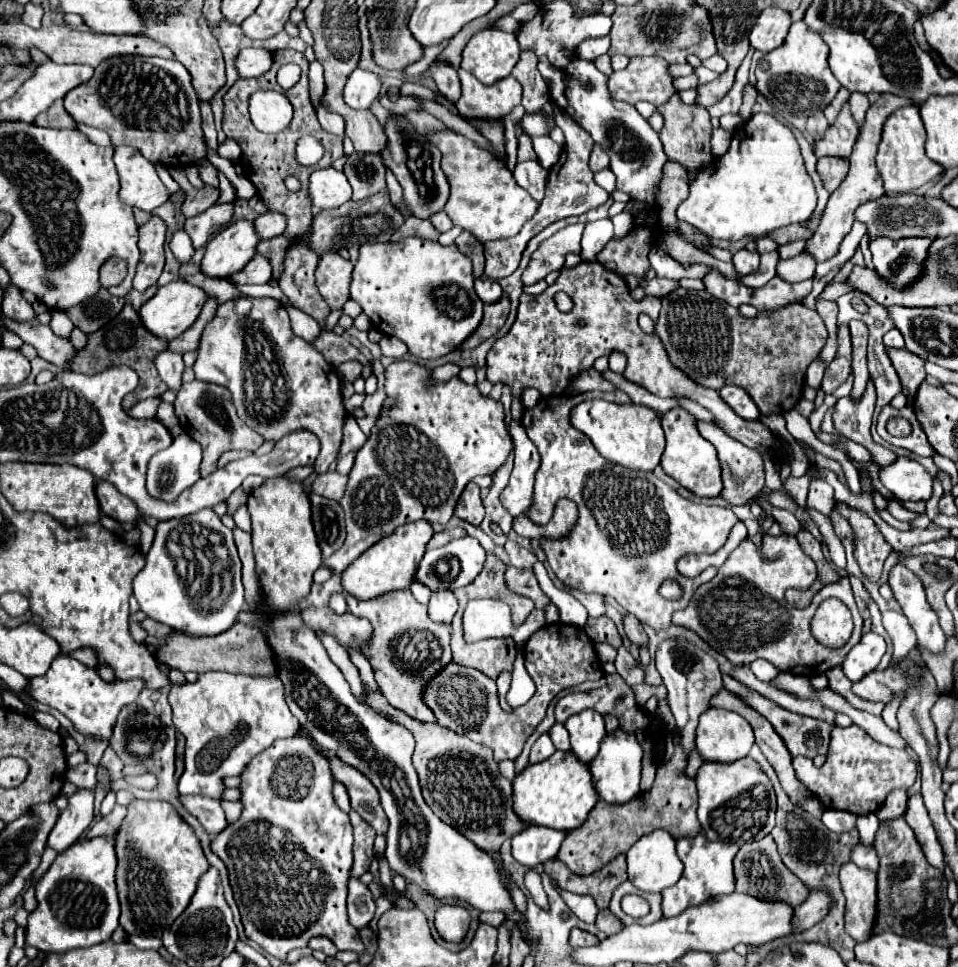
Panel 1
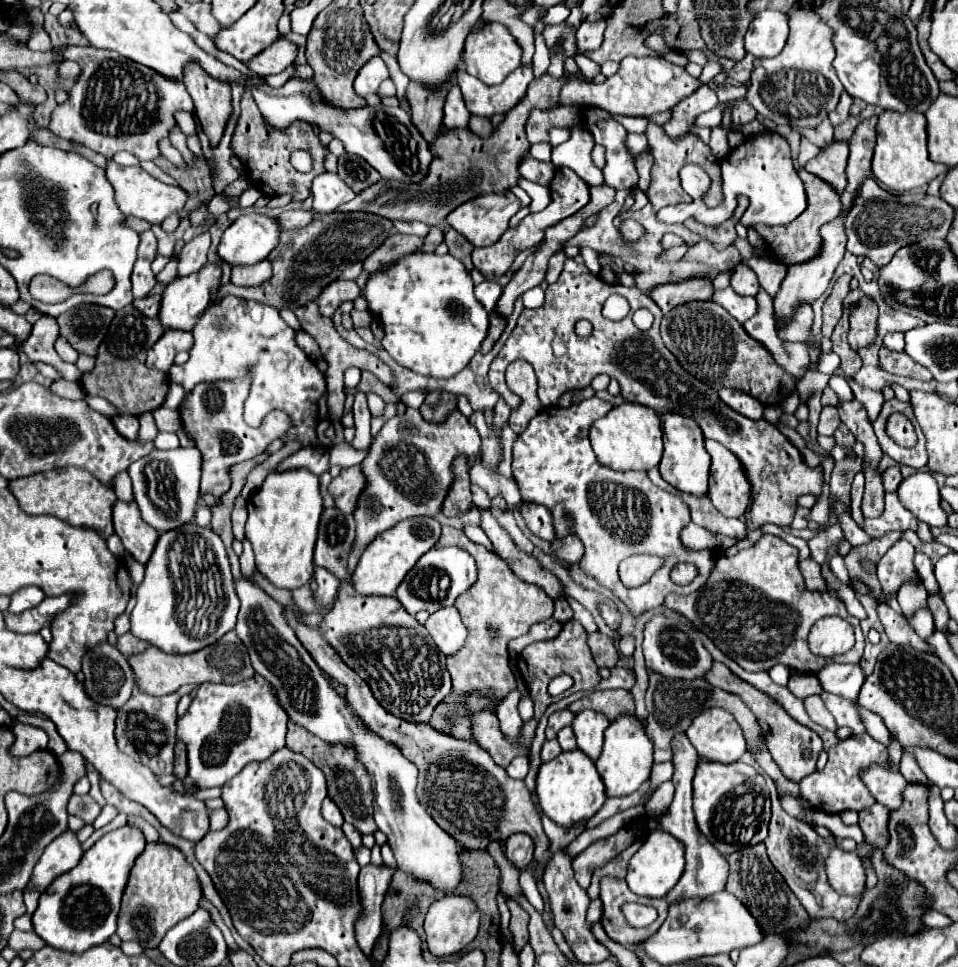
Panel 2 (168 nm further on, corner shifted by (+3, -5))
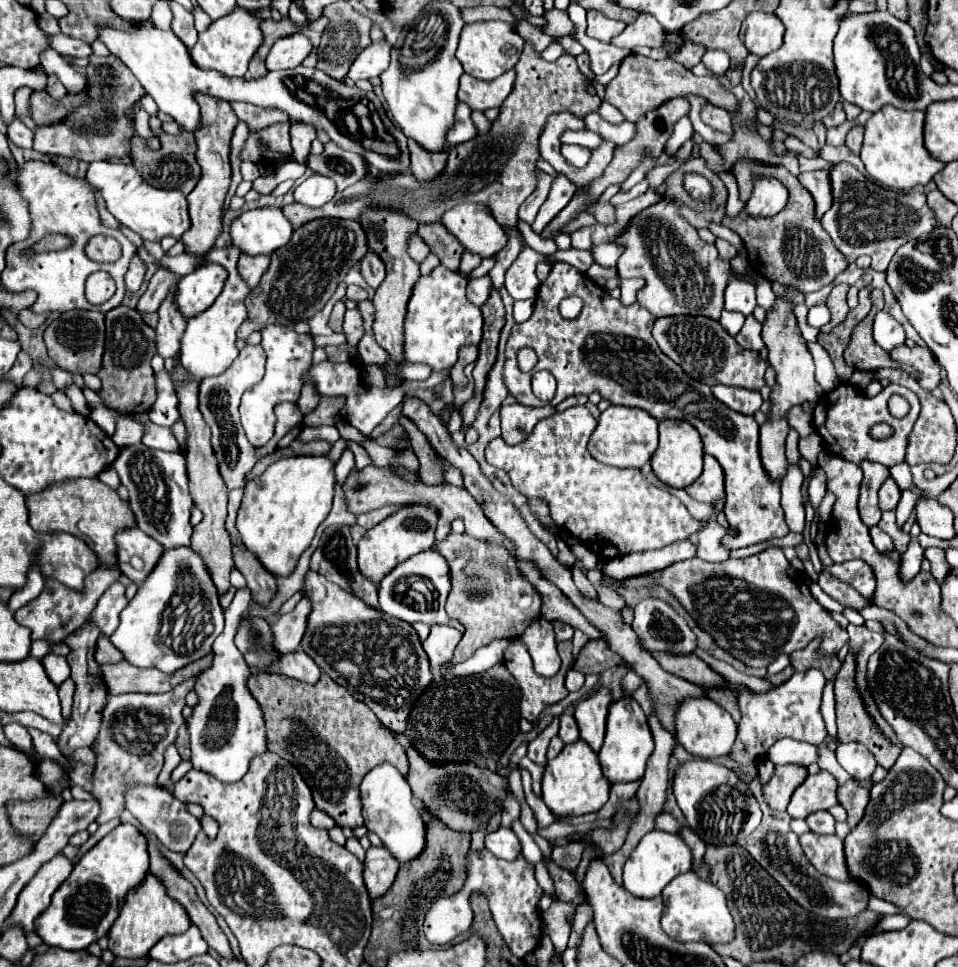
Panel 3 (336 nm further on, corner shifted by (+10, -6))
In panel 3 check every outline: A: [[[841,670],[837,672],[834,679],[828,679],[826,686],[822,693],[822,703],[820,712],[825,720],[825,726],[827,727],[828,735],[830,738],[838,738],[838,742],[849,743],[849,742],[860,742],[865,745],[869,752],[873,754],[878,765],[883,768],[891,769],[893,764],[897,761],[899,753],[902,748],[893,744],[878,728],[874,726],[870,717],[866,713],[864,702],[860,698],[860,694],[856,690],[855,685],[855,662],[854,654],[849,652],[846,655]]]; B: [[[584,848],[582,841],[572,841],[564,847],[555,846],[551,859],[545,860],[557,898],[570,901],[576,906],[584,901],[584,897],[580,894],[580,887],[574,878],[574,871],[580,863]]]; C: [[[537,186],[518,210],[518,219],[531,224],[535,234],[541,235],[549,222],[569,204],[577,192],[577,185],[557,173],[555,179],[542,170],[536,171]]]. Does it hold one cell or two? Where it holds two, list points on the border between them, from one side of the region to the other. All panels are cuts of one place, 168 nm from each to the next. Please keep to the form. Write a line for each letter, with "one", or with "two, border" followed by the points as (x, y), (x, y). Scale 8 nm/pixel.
A: two, border (834, 679), (833, 694), (835, 700), (835, 724), (837, 728), (836, 737)
B: two, border (551, 859), (562, 867), (573, 873)
C: two, border (553, 179), (548, 194), (531, 224)

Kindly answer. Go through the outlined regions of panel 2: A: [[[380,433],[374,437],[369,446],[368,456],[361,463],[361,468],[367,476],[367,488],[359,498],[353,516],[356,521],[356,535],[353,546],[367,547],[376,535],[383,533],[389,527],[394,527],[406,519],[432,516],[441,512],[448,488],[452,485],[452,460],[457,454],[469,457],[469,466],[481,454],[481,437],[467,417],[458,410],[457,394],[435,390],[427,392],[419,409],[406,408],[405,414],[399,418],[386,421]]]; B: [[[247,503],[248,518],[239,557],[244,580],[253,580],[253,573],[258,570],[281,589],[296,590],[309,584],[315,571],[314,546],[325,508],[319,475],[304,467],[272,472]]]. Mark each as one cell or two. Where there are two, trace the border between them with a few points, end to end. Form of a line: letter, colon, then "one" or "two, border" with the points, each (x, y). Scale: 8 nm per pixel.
A: two, border (419, 409), (420, 415), (423, 418), (436, 423), (442, 423), (453, 411), (457, 410)
B: two, border (245, 537), (251, 546), (256, 569)

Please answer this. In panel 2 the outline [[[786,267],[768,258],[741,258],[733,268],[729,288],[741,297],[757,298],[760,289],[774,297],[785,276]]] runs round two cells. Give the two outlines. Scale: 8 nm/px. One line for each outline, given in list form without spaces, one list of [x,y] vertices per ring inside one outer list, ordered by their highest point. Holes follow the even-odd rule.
[[[741,258],[740,263],[747,265],[757,275],[761,289],[764,289],[770,297],[774,297],[780,288],[781,281],[785,276],[786,267],[777,264],[768,258]]]
[[[741,263],[737,264],[732,272],[729,288],[732,288],[733,292],[741,297],[757,298],[761,288],[756,273]]]

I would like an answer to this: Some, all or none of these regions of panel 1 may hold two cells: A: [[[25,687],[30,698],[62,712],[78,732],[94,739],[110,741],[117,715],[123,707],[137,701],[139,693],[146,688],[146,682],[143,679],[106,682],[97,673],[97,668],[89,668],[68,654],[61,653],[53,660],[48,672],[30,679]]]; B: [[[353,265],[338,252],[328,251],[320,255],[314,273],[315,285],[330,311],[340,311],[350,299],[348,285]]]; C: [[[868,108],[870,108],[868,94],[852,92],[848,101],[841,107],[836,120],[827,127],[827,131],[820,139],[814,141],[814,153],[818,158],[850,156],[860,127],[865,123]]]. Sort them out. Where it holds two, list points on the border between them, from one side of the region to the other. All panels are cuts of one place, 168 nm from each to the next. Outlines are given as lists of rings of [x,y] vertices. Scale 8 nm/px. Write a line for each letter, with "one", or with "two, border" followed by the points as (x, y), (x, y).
A: one
B: one
C: two, border (848, 101), (850, 114), (859, 127)

